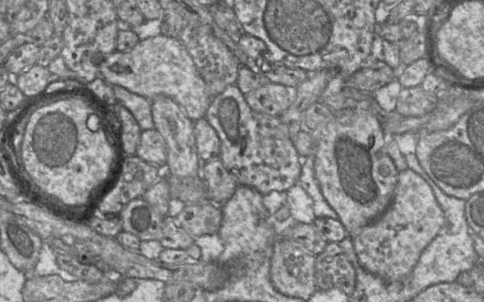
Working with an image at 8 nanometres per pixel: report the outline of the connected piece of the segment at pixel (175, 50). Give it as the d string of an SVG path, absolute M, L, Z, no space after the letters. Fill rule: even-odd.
M163 34L140 40L131 50L124 52L116 50L112 52L100 63L99 76L111 86L122 86L128 91L150 100L158 95L167 96L178 103L186 115L193 121L205 117L212 100L208 88L184 44L179 39Z

